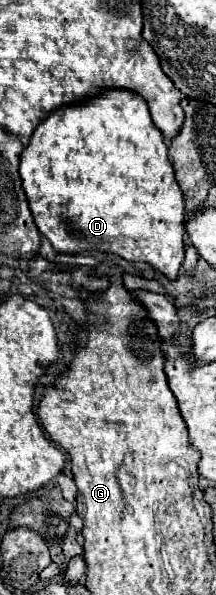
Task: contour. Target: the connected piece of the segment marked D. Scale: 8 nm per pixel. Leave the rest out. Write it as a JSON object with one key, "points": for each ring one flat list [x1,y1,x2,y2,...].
{"points":[[113,90,113,92,101,92,99,96,85,100,85,104,71,104,63,106,55,112,51,112,33,132,27,148,21,154,21,164,19,164,19,176,23,180,23,190,33,214,33,222,37,224,39,232,49,238,53,244,55,252,59,254,81,254,81,252,103,252,103,254,113,254,129,262,147,262,151,268,161,272,169,280,177,280,179,268,183,262,183,252,185,252,185,202,181,188,175,180,173,166,167,156,167,144,163,142,161,132,155,128,151,122,151,114,147,108,147,102,141,100,141,96,135,96,133,92,127,90]]}

